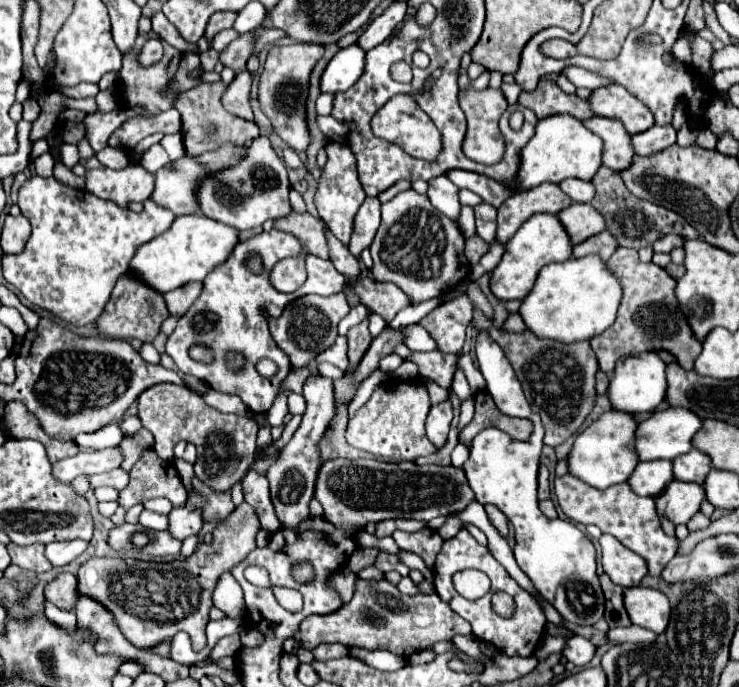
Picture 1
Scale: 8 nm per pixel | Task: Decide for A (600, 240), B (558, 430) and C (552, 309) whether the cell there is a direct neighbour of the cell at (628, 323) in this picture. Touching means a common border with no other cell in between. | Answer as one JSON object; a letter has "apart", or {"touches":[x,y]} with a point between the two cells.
{"A":{"touches":[611,254]},"B":{"touches":[594,354]},"C":{"touches":[619,302]}}

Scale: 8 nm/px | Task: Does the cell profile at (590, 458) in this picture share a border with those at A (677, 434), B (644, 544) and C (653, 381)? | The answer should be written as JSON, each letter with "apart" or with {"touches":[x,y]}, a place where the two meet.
{"A":{"touches":[633,442]},"B":{"touches":[591,485]},"C":{"touches":[622,411]}}

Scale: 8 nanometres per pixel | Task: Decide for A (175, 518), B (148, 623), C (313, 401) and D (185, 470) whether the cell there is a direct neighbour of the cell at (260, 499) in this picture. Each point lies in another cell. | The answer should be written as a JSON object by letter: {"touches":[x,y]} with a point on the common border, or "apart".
{"A":"apart","B":{"touches":[255,511]},"C":{"touches":[271,501]},"D":"apart"}

